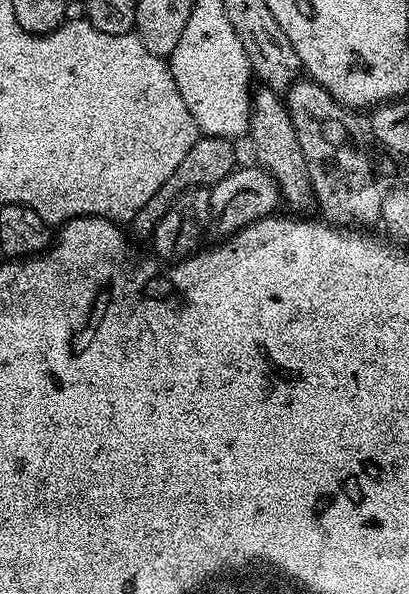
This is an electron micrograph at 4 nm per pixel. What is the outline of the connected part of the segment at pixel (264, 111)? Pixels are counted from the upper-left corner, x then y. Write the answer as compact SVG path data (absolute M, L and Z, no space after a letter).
M261 85L252 96L252 111L248 121L247 137L252 138L252 150L256 153L255 161L264 169L269 170L274 180L280 186L280 194L287 204L296 209L293 211L304 212L310 204L313 205L312 185L306 172L306 156L302 156L302 144L298 144L298 132L294 132L294 124L290 120L287 101L277 91L271 90L269 86Z

